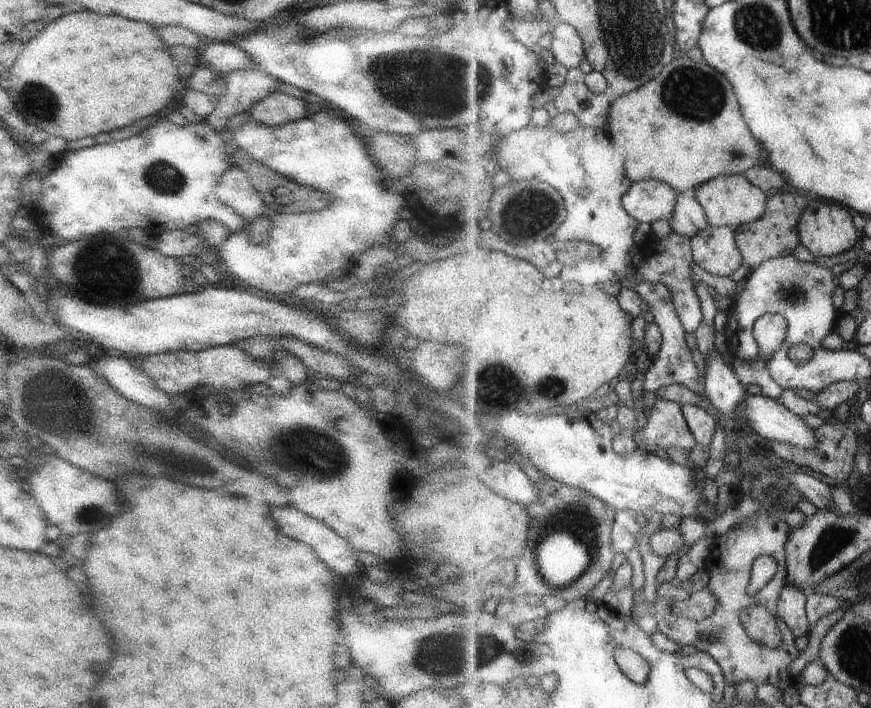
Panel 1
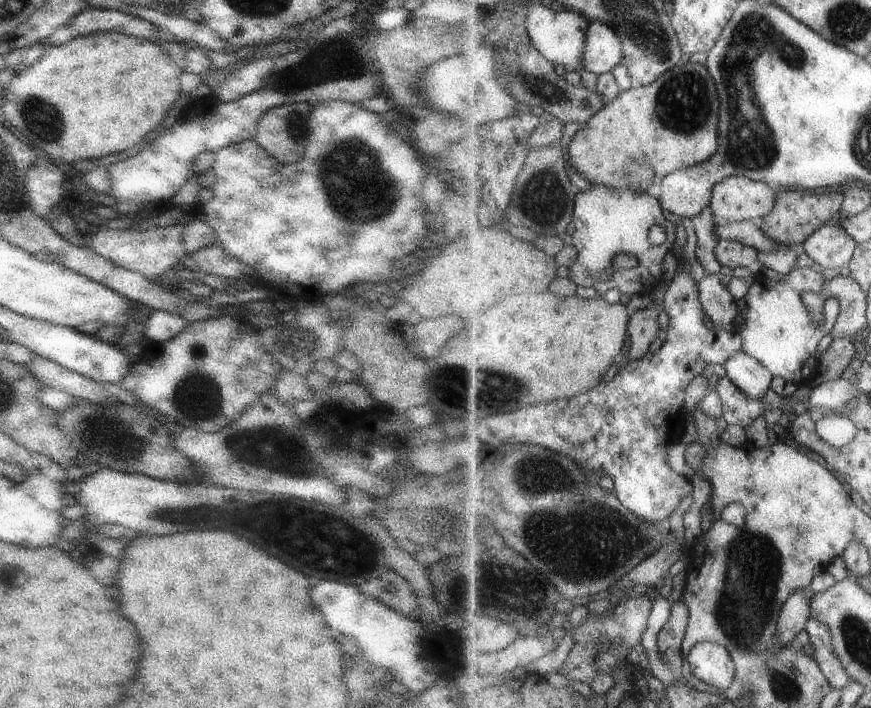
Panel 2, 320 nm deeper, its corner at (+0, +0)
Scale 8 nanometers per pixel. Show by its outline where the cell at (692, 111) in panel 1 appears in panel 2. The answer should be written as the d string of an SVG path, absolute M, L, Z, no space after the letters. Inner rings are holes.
M689 61L662 74L652 85L631 86L613 102L606 104L573 134L568 146L567 161L570 168L575 168L580 176L591 184L645 193L651 184L659 185L668 174L711 158L719 146L717 124L719 124L719 94L715 80L711 78L706 64L691 64Z

